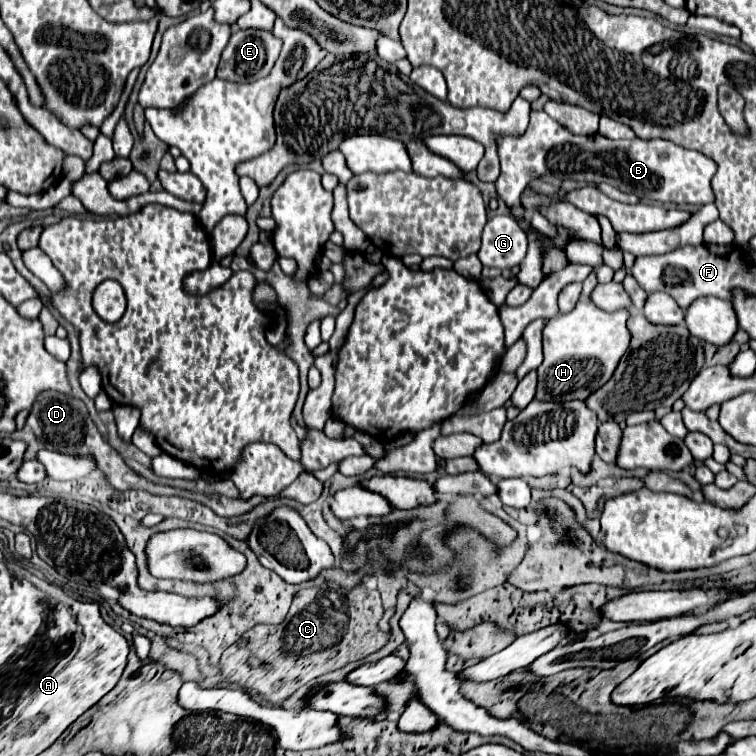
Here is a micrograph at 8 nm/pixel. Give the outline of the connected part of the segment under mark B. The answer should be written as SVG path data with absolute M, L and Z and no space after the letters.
M531 112L529 128L523 136L499 136L497 152L501 158L501 176L495 182L497 196L509 206L515 220L523 220L523 206L519 196L523 188L537 178L559 178L575 182L609 182L623 192L637 194L639 198L659 200L665 204L709 204L715 200L711 178L715 162L707 156L677 148L667 140L609 140L601 134L575 136L545 112Z

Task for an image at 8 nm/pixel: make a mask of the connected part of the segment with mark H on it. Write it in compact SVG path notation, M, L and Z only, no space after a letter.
M577 302L567 314L557 314L547 320L543 328L543 354L545 360L539 366L537 400L567 402L585 400L591 392L601 388L615 372L623 352L627 352L631 336L625 326L629 318L627 310L613 314L603 312L593 302Z

